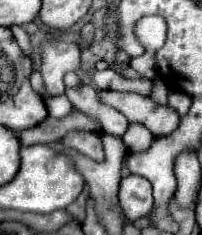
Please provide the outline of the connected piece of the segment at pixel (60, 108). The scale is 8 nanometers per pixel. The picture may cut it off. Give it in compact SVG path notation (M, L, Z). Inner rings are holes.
M65 94L47 100L47 112L49 112L49 116L53 116L53 118L63 118L63 116L67 116L67 114L71 112L71 108L73 108L73 106L71 106L71 102L67 100Z

